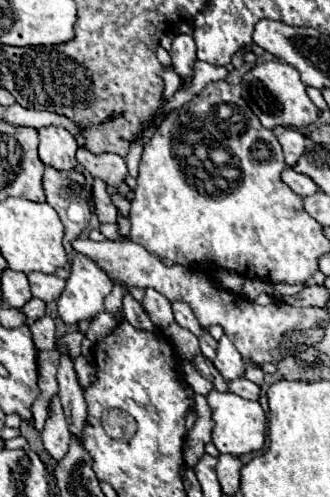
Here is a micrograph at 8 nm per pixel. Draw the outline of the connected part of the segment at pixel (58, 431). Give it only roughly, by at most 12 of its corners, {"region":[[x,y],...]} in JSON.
{"region":[[59,396],[51,398],[51,416],[41,434],[47,454],[61,460],[71,432]]}

